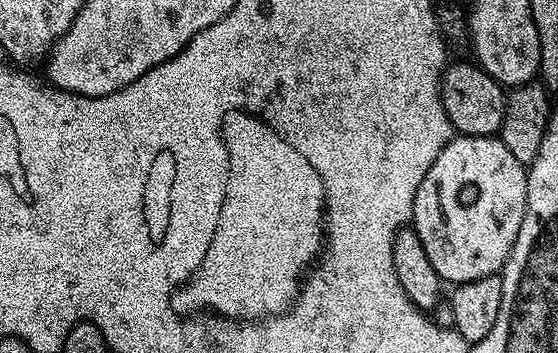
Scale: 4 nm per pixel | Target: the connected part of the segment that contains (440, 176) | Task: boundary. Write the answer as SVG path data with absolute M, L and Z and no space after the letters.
M455 136L443 152L439 152L423 184L419 184L411 226L419 240L423 240L423 252L427 252L427 260L431 260L431 268L435 268L442 283L483 280L492 274L500 275L505 269L505 261L523 224L528 179L526 163L515 160L515 156L507 152L507 144L503 144L497 136Z

